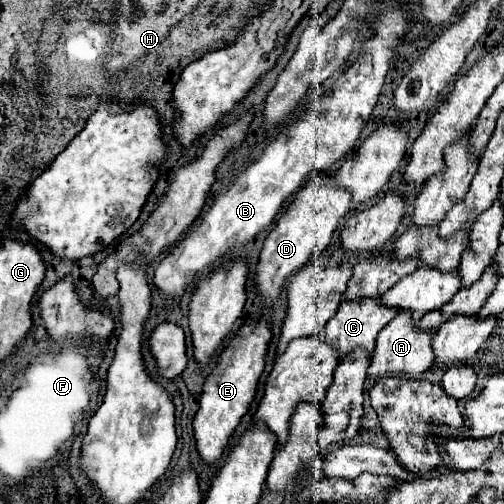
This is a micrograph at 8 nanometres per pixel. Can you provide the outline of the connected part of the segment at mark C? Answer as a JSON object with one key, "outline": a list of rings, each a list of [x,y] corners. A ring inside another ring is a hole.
{"outline":[[[379,298],[375,300],[361,300],[361,302],[341,302],[337,314],[327,322],[325,326],[325,342],[329,346],[335,346],[343,356],[347,356],[349,352],[353,352],[355,348],[365,348],[369,354],[375,350],[375,338],[379,334],[379,330],[393,320],[397,312],[391,310],[391,308],[385,308],[381,306]]]}

